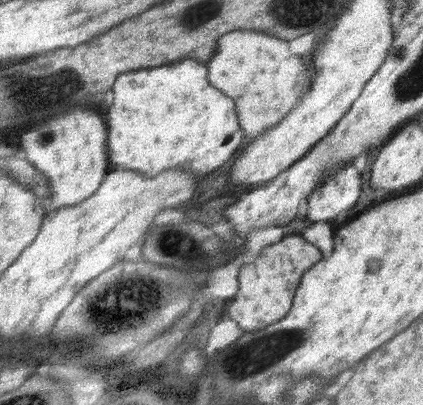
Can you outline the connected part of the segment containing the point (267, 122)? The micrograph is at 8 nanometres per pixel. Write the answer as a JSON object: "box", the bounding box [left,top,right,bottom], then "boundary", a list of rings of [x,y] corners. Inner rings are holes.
{"box":[207,31,307,138],"boundary":[[[235,31],[219,43],[219,55],[207,65],[209,79],[213,87],[239,103],[238,119],[246,137],[255,138],[278,125],[301,99],[307,81],[305,67],[287,63],[301,63],[299,55],[289,53],[287,41],[259,31]]]}

